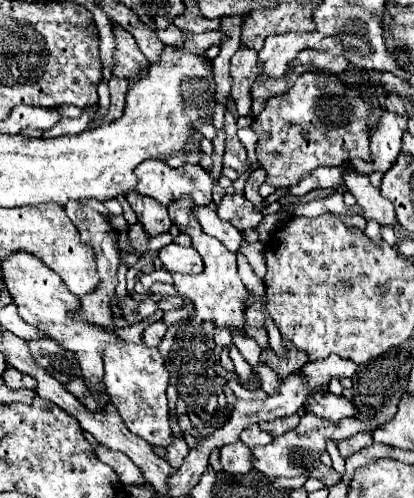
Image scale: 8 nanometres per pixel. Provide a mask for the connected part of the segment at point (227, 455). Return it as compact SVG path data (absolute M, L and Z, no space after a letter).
M234 442L222 448L220 454L220 462L222 462L222 470L230 472L230 474L244 474L252 470L252 460L248 460L248 452L250 448L244 442Z

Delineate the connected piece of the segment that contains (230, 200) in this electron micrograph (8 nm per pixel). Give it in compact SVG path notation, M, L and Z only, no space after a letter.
M226 194L216 208L216 214L220 220L234 224L240 232L256 228L262 222L262 212L256 212L254 206L240 194Z

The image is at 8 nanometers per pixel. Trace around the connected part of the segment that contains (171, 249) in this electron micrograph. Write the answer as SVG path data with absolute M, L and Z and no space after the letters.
M168 244L158 252L160 262L164 268L174 274L200 274L204 270L204 262L200 260L200 254L194 248L182 248L178 244Z

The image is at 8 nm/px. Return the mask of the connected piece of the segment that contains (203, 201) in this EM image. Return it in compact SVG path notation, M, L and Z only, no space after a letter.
M144 160L144 164L136 166L136 192L142 196L150 196L160 204L170 204L172 200L180 200L180 196L190 194L192 200L198 206L212 204L212 178L200 164L184 164L180 168L170 168L168 164L162 164L162 160Z

